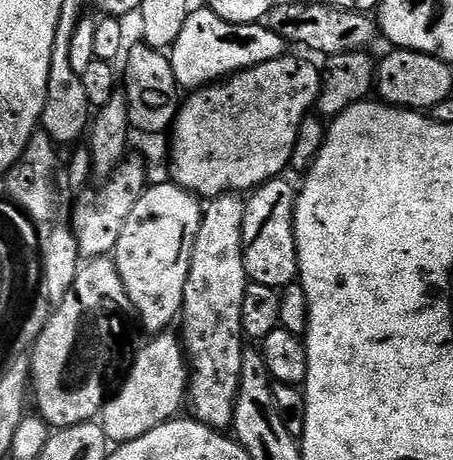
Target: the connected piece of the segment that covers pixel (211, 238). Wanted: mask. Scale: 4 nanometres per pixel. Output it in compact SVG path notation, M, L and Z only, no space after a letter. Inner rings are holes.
M226 194L210 199L204 205L199 226L199 238L195 238L195 250L191 254L191 270L183 298L183 315L179 328L185 331L183 347L191 369L187 404L193 412L192 419L206 424L208 428L225 430L232 425L233 413L237 410L237 396L241 392L241 371L243 354L247 350L243 339L243 294L250 284L247 270L244 268L244 214L246 201L237 194Z

